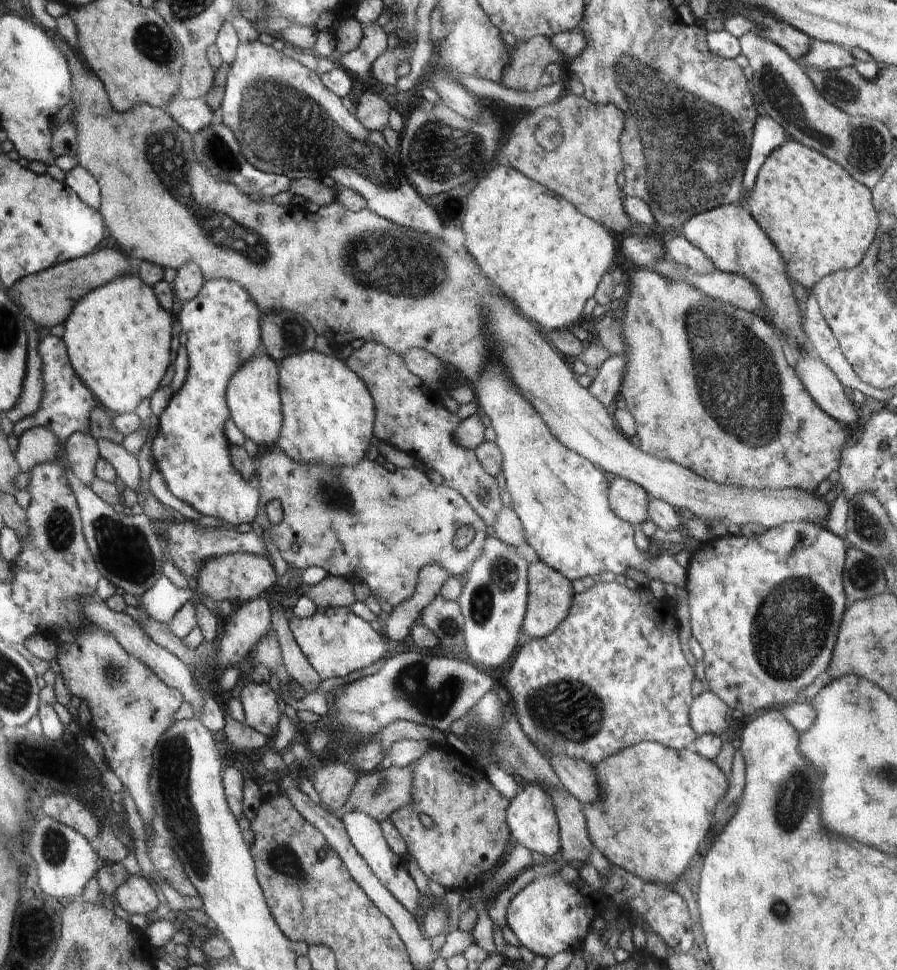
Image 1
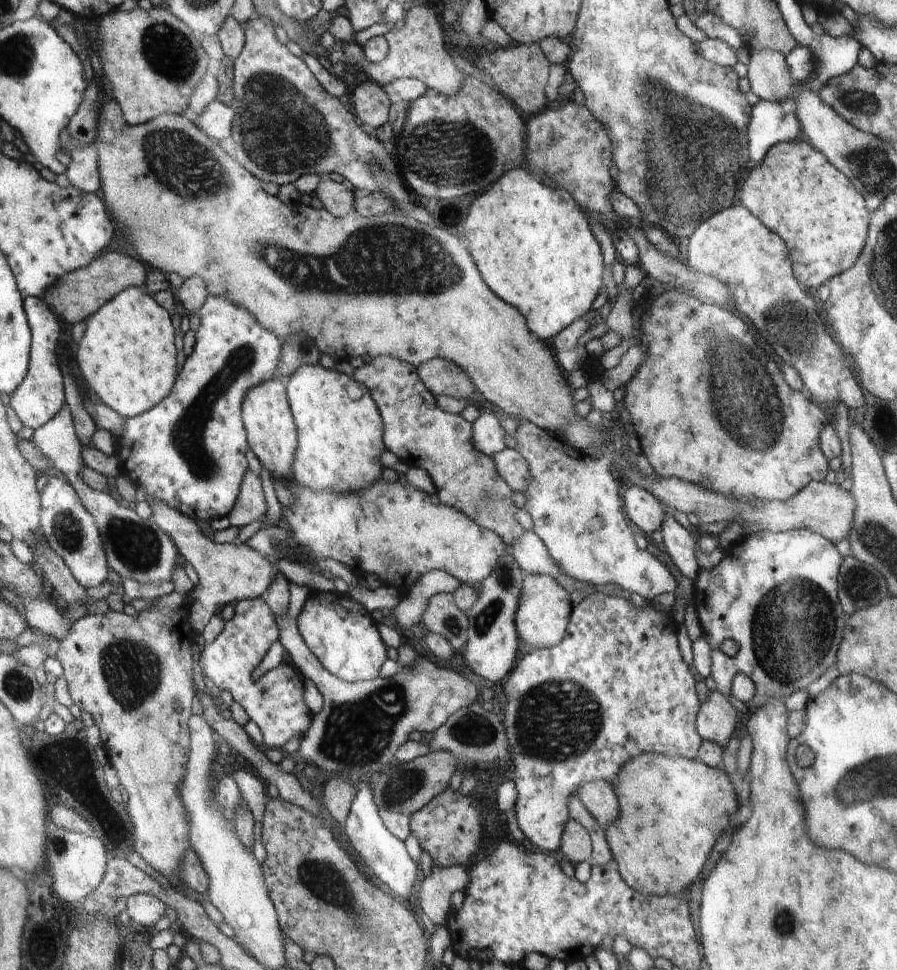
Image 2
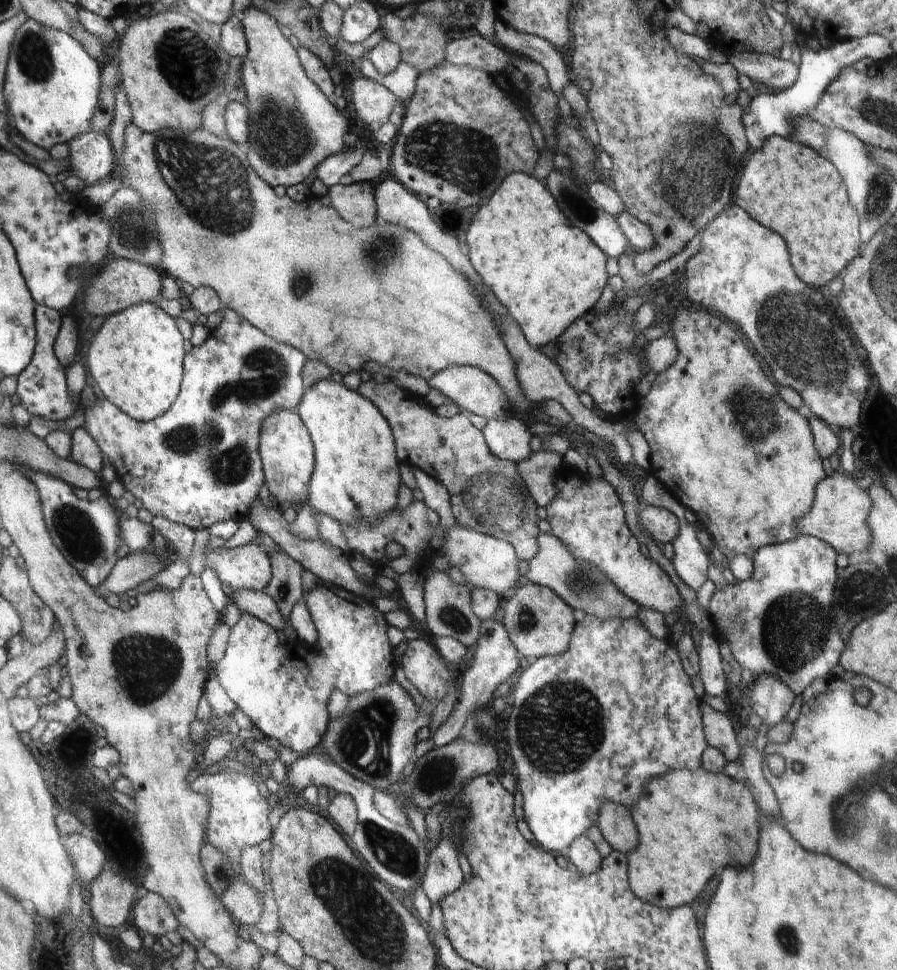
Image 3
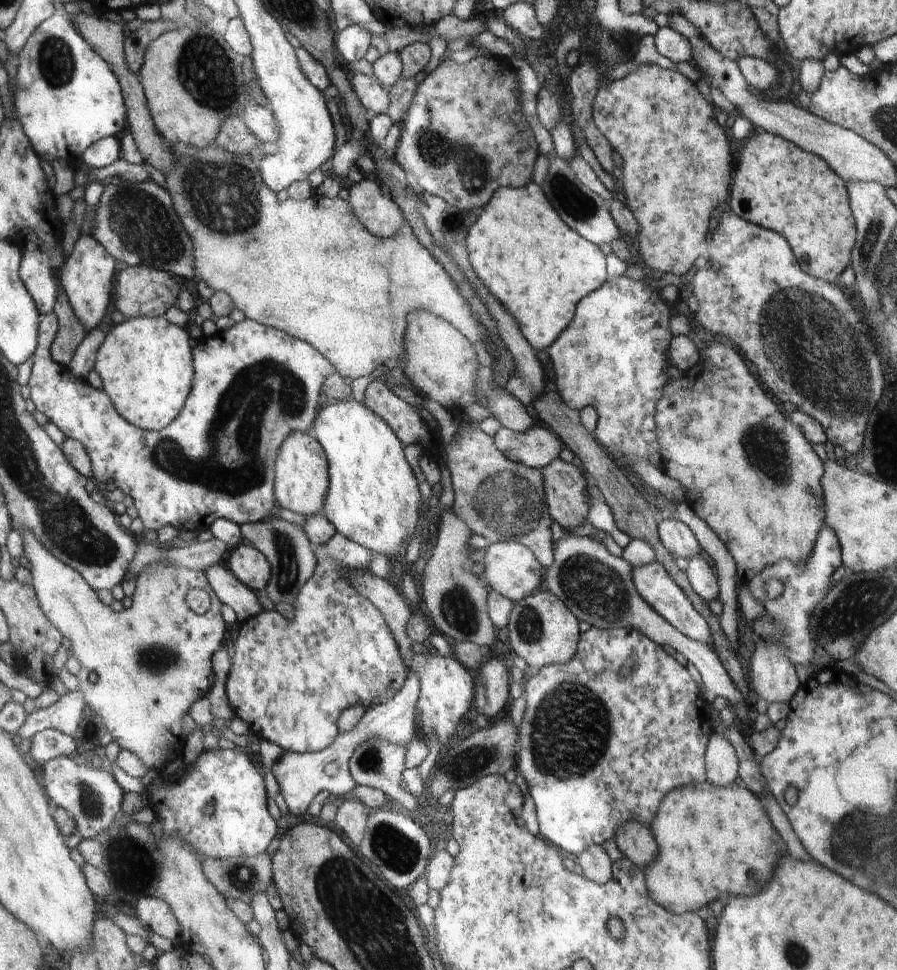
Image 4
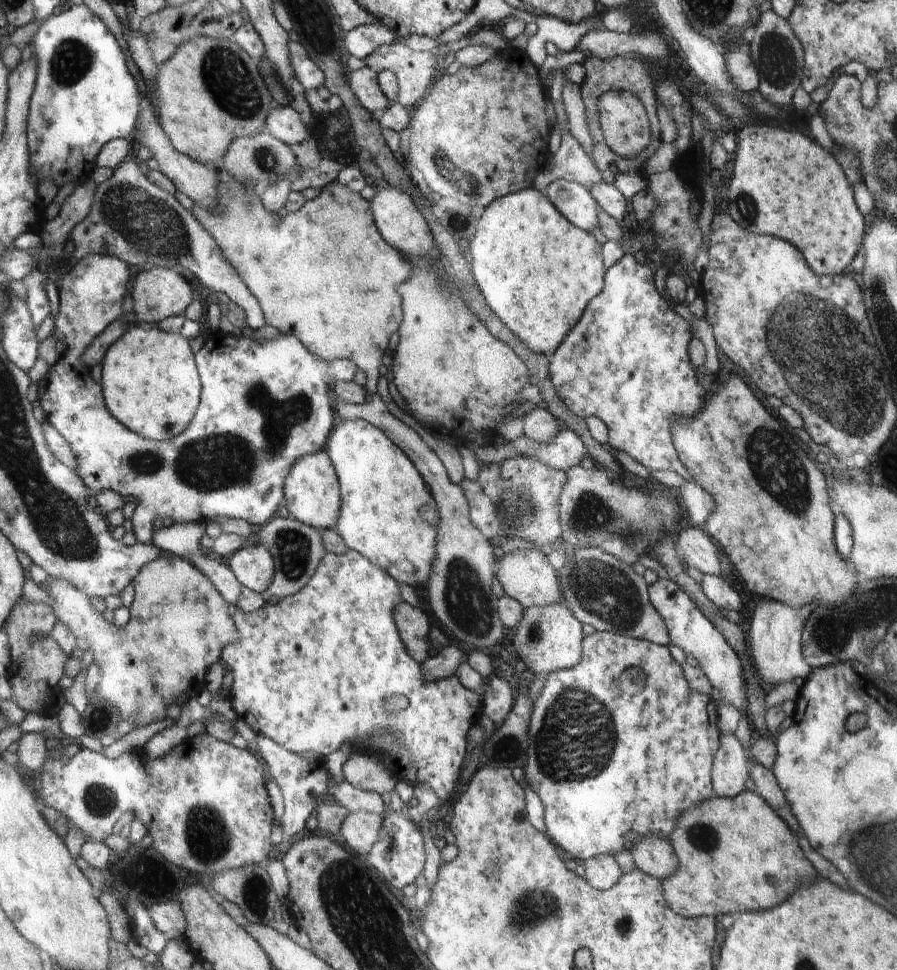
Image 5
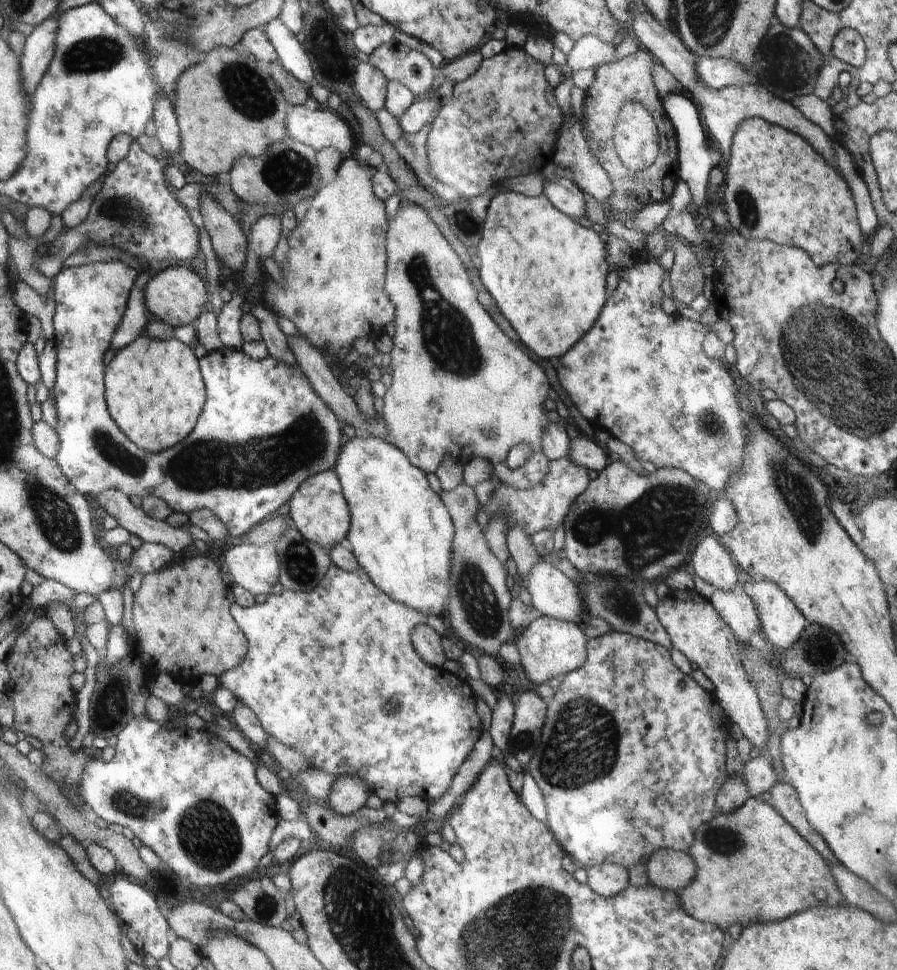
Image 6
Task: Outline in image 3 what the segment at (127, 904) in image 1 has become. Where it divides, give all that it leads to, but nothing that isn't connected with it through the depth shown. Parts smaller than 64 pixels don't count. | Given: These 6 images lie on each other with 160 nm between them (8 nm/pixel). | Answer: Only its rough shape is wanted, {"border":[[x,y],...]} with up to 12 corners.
{"border":[[143,892],[130,920],[141,934],[160,937],[179,926],[158,893]]}

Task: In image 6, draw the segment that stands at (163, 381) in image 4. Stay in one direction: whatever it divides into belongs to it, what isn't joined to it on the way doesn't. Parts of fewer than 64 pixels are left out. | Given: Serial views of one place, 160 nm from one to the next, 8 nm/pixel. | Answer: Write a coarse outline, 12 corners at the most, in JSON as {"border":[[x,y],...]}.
{"border":[[142,334],[105,374],[111,417],[162,452],[202,412],[192,348]]}

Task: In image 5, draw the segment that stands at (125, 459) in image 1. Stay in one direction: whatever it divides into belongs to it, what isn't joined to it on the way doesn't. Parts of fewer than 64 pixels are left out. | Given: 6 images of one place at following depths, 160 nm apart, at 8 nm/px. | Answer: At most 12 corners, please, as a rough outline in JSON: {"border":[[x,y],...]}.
{"border":[[264,545],[232,554],[230,571],[241,586],[261,594],[275,564]]}

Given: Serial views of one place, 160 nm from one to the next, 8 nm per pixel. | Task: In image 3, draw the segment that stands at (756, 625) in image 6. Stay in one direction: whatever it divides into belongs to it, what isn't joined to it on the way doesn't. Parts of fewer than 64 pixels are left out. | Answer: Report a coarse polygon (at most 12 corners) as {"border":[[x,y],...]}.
{"border":[[684,526],[672,542],[671,561],[684,584],[697,591],[708,580],[710,561]]}

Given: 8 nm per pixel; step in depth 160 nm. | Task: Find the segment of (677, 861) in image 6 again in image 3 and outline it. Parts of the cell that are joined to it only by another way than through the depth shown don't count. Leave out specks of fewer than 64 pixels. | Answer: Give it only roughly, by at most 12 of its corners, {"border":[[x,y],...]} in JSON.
{"border":[[607,801],[598,828],[614,851],[638,846],[631,810]]}

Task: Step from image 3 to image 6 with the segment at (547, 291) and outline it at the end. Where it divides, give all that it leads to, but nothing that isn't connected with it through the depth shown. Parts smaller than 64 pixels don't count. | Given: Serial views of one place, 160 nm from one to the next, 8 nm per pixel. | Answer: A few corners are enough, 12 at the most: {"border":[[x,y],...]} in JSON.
{"border":[[496,193],[480,278],[560,358],[606,303],[606,246],[543,194]]}

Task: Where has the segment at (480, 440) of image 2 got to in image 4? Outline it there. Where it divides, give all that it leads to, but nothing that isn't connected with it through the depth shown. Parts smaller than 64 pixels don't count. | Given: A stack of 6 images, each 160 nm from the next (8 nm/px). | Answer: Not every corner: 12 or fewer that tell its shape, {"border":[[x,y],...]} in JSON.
{"border":[[539,425],[525,433],[503,427],[493,438],[508,459],[543,469],[566,448]]}

